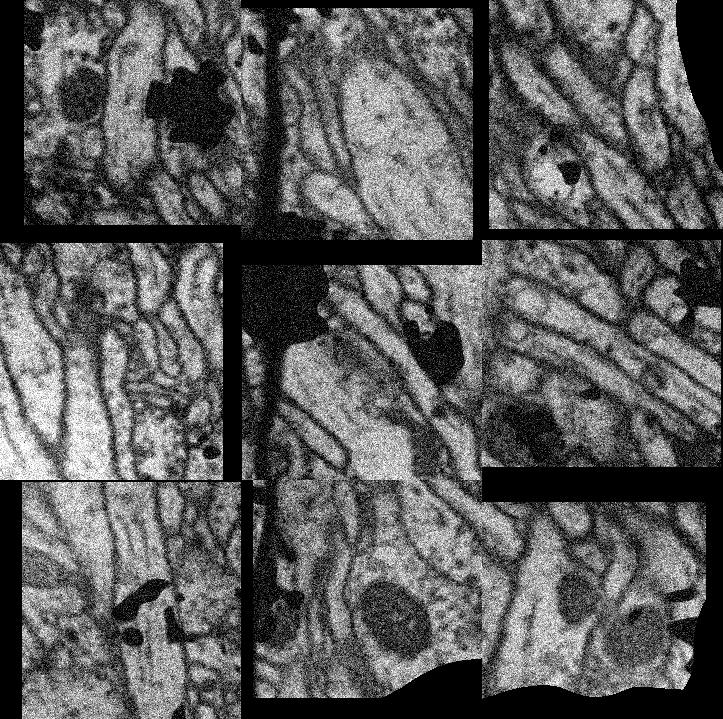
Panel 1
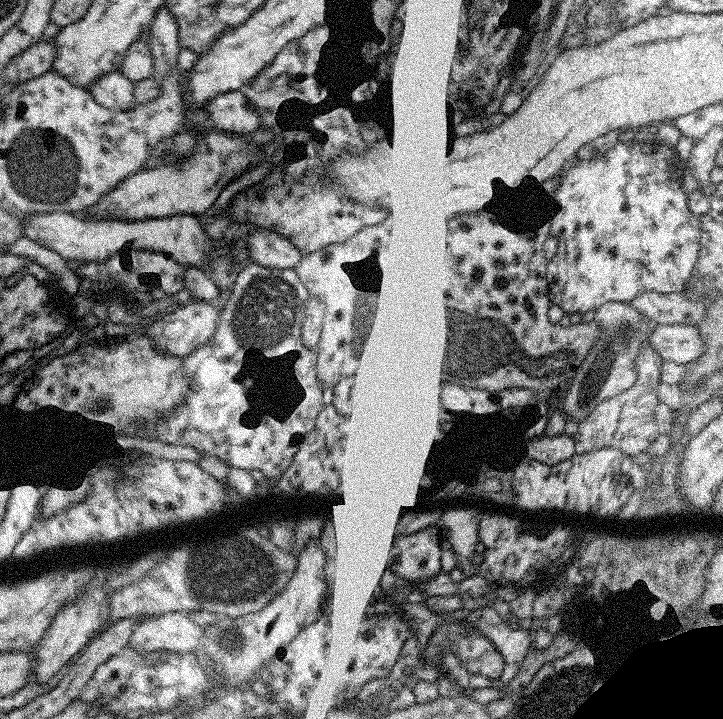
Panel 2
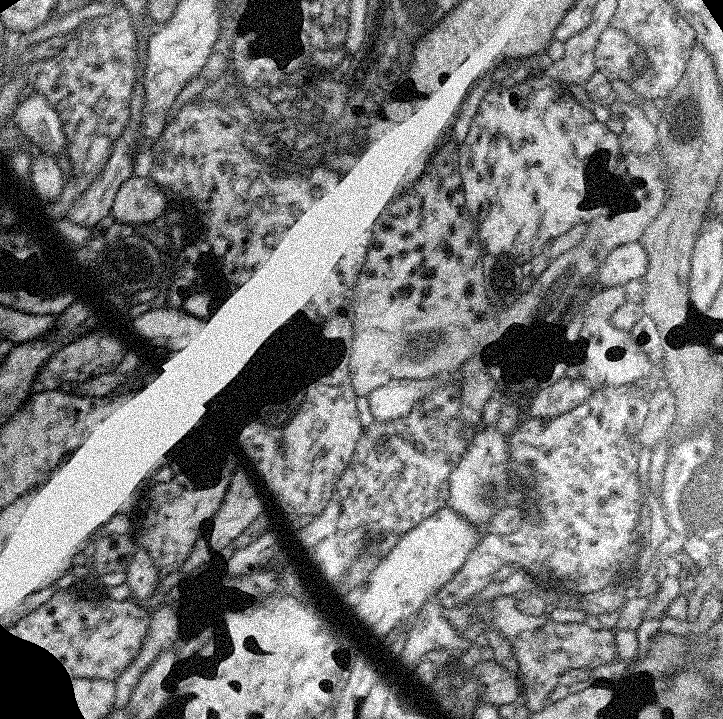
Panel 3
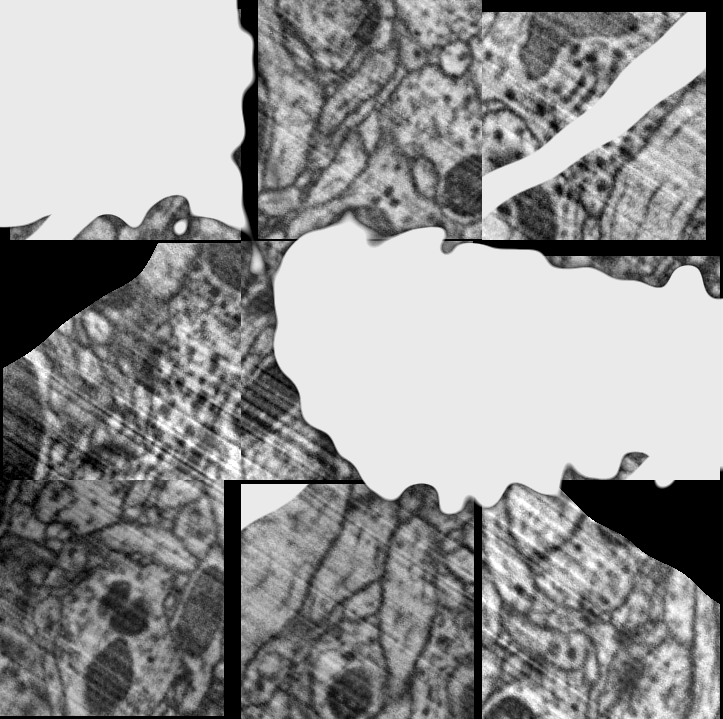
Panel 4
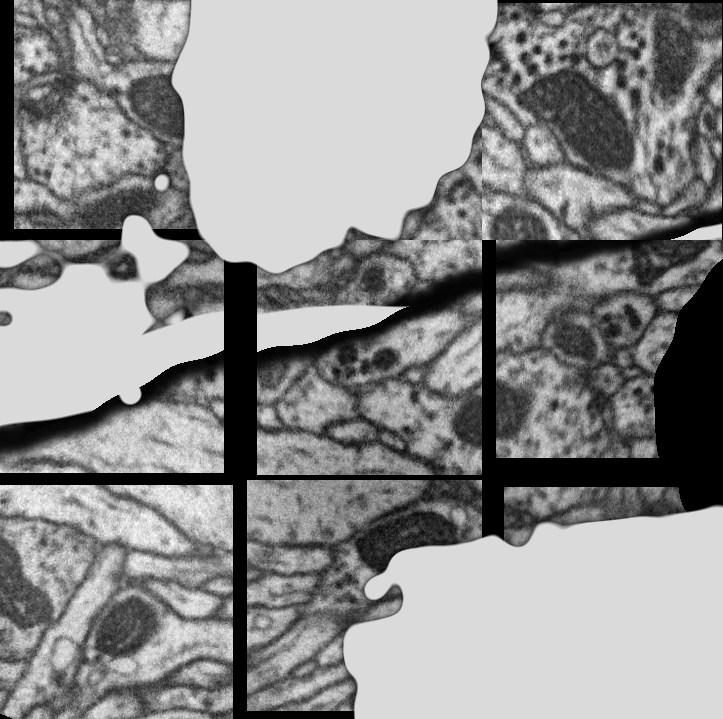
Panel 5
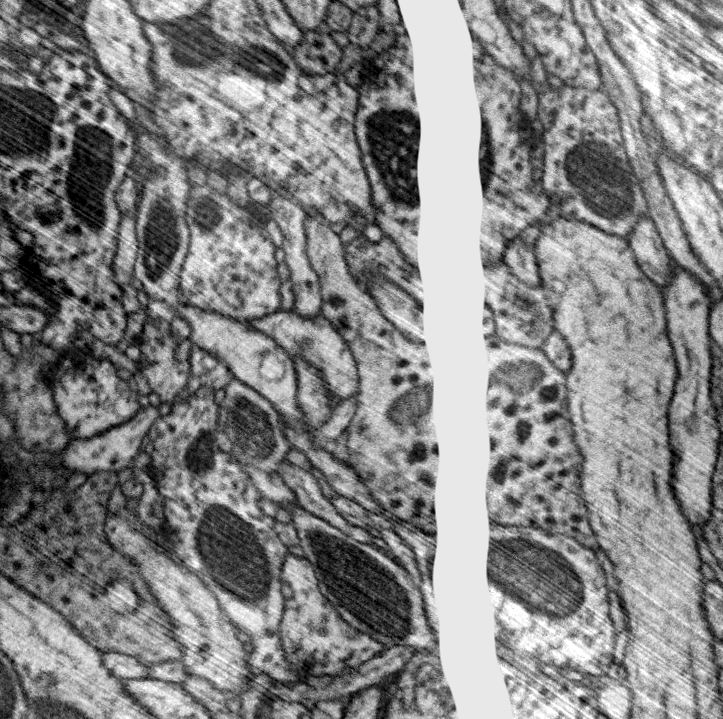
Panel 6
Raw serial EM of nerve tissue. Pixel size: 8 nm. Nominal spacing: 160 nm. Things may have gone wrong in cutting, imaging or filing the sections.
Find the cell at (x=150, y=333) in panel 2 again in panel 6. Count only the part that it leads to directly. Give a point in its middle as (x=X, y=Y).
(x=520, y=260)

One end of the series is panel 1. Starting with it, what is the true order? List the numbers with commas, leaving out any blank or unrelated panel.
1, 5, 6, 4, 2, 3

